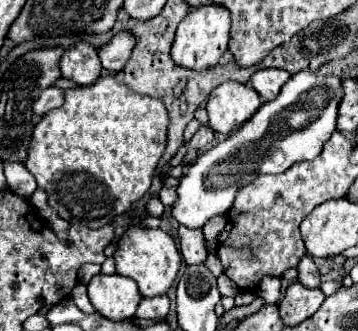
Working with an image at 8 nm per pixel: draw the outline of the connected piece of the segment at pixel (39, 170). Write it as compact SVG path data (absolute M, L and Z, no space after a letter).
M113 76L99 78L91 86L79 86L65 92L65 104L43 116L33 130L27 170L35 176L37 184L49 194L49 204L57 208L59 216L69 224L85 224L101 228L115 216L129 210L135 200L141 200L151 188L151 180L159 158L167 146L169 114L161 100L133 92Z

